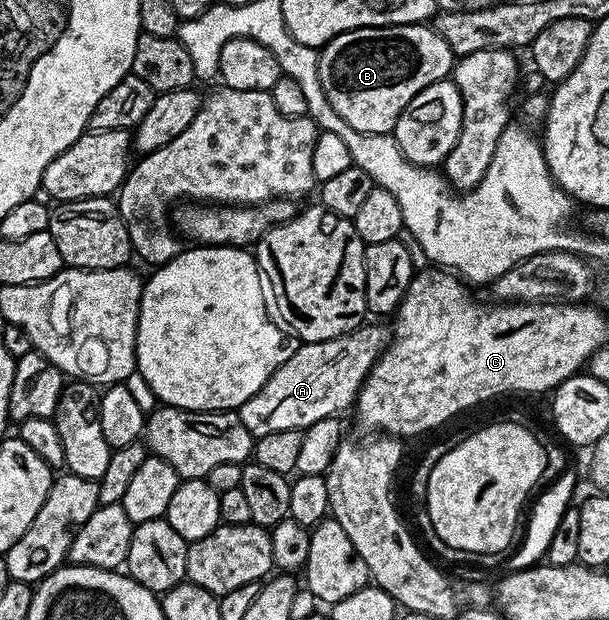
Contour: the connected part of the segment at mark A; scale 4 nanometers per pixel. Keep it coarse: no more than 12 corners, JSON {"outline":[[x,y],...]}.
{"outline":[[386,329],[297,352],[241,404],[256,438],[352,409]]}

